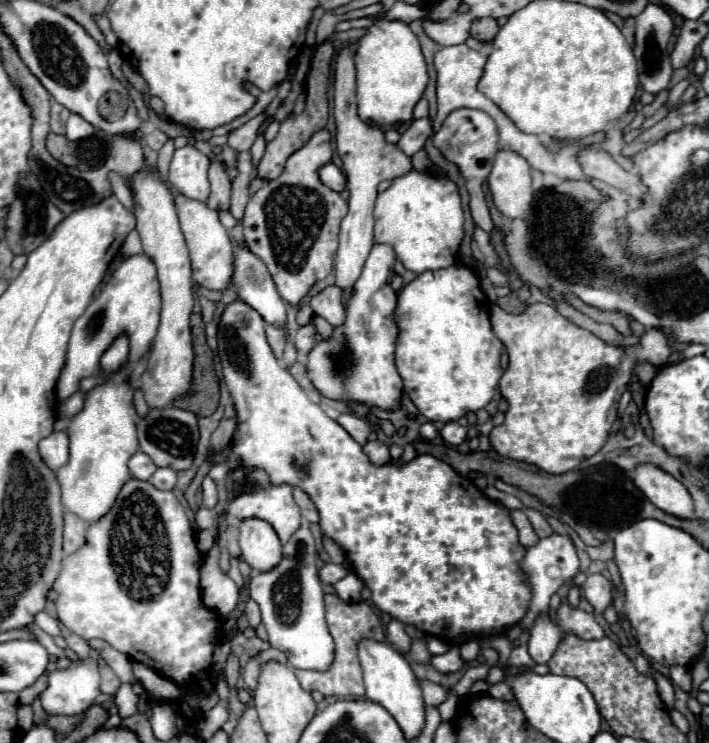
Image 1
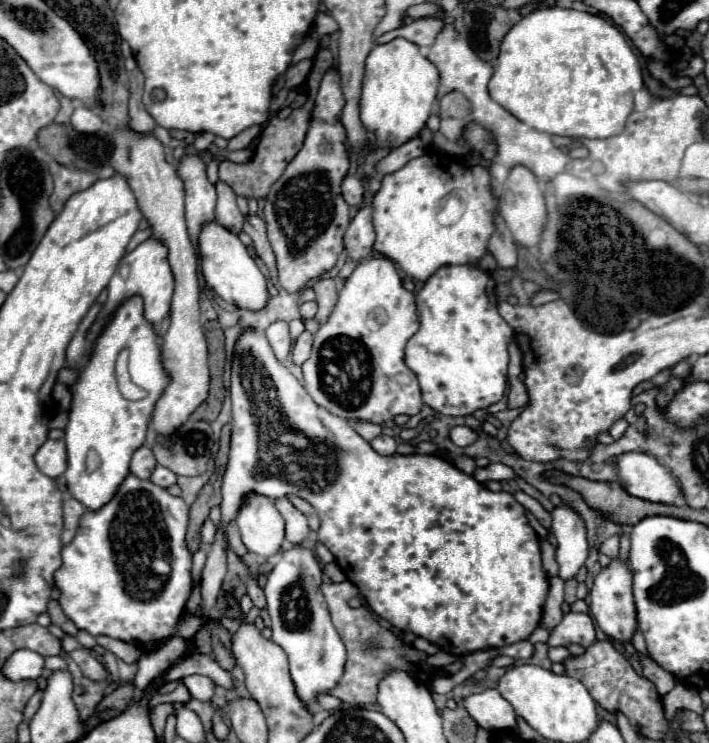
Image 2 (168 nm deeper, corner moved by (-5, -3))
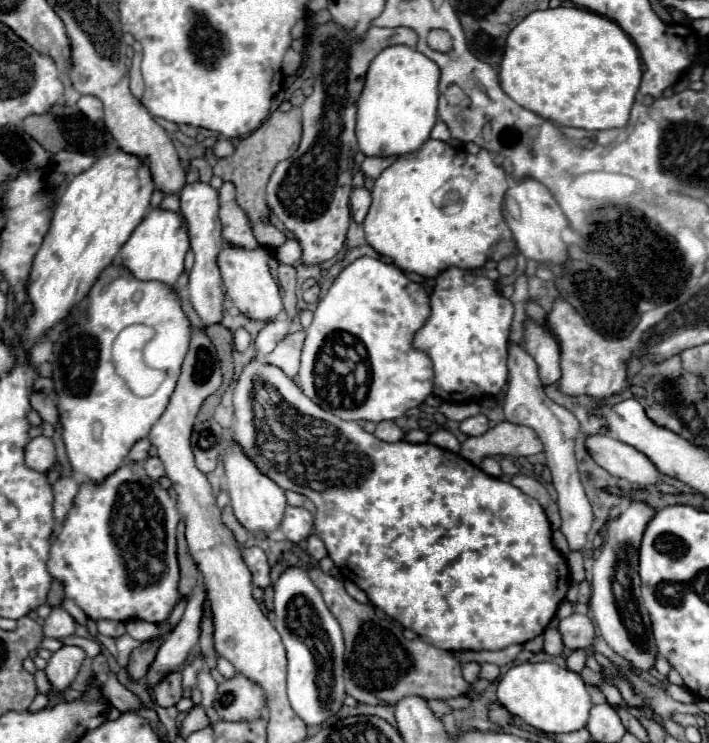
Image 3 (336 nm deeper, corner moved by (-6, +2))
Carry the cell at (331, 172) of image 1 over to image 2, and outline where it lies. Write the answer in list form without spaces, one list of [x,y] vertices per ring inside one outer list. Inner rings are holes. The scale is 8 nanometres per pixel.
[[[347,174],[343,178],[343,182],[341,182],[341,194],[343,194],[343,198],[347,200],[349,206],[359,208],[361,198],[363,198],[363,184],[361,184],[361,180],[357,176],[353,176],[353,174]]]

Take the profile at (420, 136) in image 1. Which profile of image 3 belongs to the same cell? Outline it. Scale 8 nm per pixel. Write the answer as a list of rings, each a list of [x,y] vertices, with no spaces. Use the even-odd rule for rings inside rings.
[[[366,157],[360,165],[364,177],[368,179],[376,179],[388,165],[392,165],[392,161],[396,161],[396,157]]]

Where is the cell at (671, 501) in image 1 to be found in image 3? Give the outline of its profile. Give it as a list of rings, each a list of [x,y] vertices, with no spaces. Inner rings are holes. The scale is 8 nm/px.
[[[602,433],[586,435],[584,443],[586,449],[590,449],[590,457],[610,475],[642,487],[658,481],[658,469],[652,465],[652,461],[648,461],[644,453],[632,449],[630,445]]]

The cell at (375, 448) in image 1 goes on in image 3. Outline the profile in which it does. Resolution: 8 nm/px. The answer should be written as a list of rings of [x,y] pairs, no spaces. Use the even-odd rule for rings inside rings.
[[[380,421],[376,425],[374,435],[380,437],[382,441],[388,441],[388,443],[396,443],[396,441],[404,439],[404,431],[394,421]]]

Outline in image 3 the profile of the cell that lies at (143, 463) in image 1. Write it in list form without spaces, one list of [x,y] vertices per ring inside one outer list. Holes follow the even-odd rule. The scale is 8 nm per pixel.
[[[140,439],[134,443],[134,447],[128,453],[128,459],[132,461],[144,461],[148,457],[148,449],[150,449],[150,441],[148,439]]]

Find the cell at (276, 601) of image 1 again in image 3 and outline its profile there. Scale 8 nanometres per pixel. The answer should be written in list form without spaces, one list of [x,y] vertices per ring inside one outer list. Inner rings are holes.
[[[300,567],[286,569],[274,583],[274,627],[282,637],[288,655],[288,699],[294,713],[310,727],[322,725],[336,715],[346,699],[344,689],[344,639],[338,621],[332,617],[320,591]]]

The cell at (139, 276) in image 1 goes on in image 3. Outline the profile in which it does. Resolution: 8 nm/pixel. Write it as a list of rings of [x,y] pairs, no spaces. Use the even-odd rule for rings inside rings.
[[[156,207],[134,229],[130,239],[120,249],[116,261],[122,261],[122,265],[130,269],[136,279],[142,279],[142,281],[154,279],[166,285],[174,285],[180,273],[184,271],[184,257],[188,249],[190,249],[188,229],[182,225],[182,215]]]

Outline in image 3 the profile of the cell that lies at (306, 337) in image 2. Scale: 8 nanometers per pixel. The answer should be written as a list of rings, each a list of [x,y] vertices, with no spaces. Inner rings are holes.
[[[296,331],[296,333],[288,333],[278,347],[264,357],[264,363],[268,365],[276,365],[278,369],[282,369],[290,379],[296,377],[298,373],[298,365],[300,365],[300,349],[304,345],[304,331]]]

